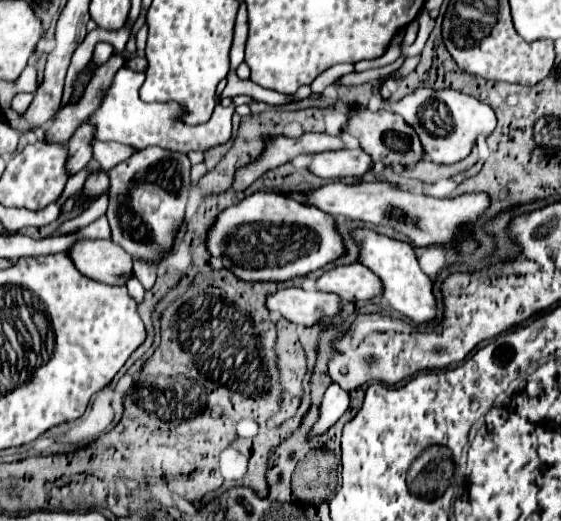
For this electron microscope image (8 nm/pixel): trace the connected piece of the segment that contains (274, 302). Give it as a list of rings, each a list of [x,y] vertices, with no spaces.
[[[283,288],[283,290],[277,290],[273,294],[267,294],[265,306],[267,306],[269,312],[281,314],[283,318],[287,318],[293,324],[313,326],[313,324],[319,324],[321,320],[333,320],[337,316],[337,312],[339,312],[339,296],[331,296],[331,294],[319,292],[319,290],[305,292],[301,288]]]

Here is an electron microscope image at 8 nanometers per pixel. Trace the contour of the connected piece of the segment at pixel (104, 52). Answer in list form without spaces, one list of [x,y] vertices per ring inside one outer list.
[[[97,42],[95,44],[95,52],[93,52],[93,60],[95,60],[95,68],[103,62],[109,60],[109,56],[113,54],[113,46],[109,42]]]

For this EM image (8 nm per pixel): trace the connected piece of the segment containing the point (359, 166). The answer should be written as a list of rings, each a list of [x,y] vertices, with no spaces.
[[[361,148],[319,152],[319,154],[313,154],[313,160],[307,168],[309,172],[313,172],[323,180],[363,176],[367,168],[371,168],[371,156],[367,156]]]

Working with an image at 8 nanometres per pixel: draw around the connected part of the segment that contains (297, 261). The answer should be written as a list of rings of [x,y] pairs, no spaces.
[[[255,192],[251,196],[245,196],[239,204],[233,204],[219,212],[213,226],[207,230],[205,246],[209,252],[209,266],[227,268],[245,282],[281,282],[295,276],[307,276],[309,272],[319,270],[325,264],[337,260],[345,252],[343,240],[335,230],[333,218],[319,212],[319,208],[307,206],[275,192]]]

